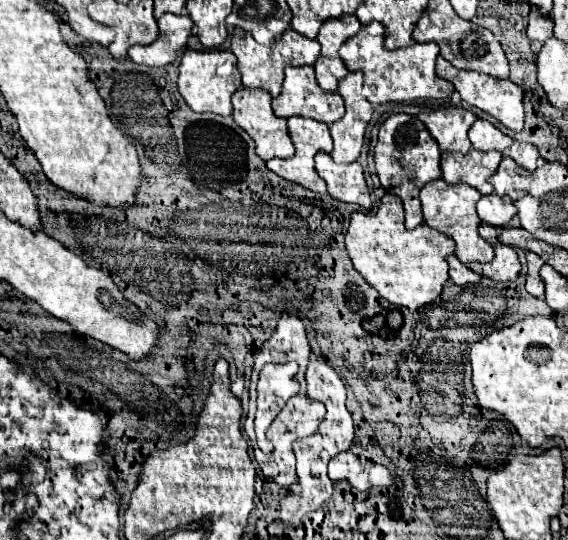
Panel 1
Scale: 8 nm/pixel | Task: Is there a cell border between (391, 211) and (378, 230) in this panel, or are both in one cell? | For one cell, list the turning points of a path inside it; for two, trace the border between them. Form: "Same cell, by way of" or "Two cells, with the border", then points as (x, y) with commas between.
Same cell, by way of (387, 223)

